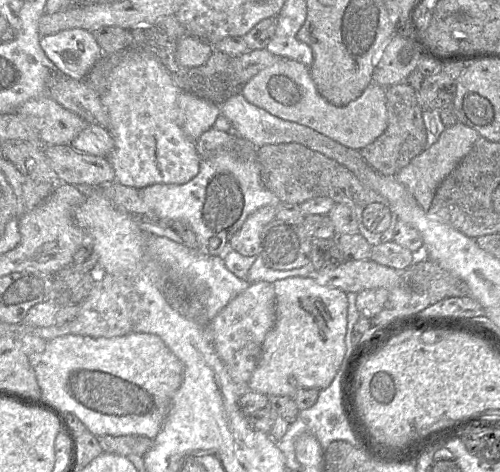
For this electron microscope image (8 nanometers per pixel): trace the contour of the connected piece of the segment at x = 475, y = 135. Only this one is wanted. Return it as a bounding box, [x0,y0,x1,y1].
[395,122,481,212]

